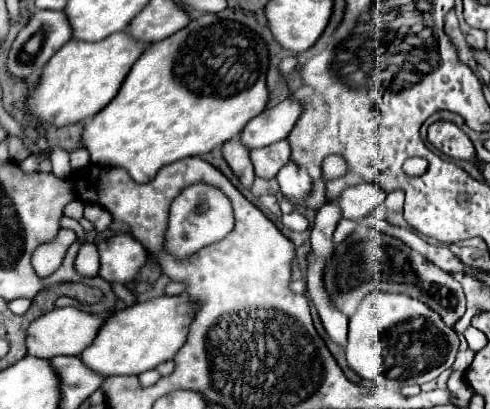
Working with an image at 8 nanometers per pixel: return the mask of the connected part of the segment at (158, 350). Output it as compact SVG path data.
M187 294L159 296L147 302L139 302L131 308L117 310L103 322L95 340L79 354L79 358L83 364L87 364L87 368L93 368L93 372L99 372L103 378L115 374L135 376L145 370L153 370L157 364L171 360L175 352L185 344L195 310L197 306L189 302Z

